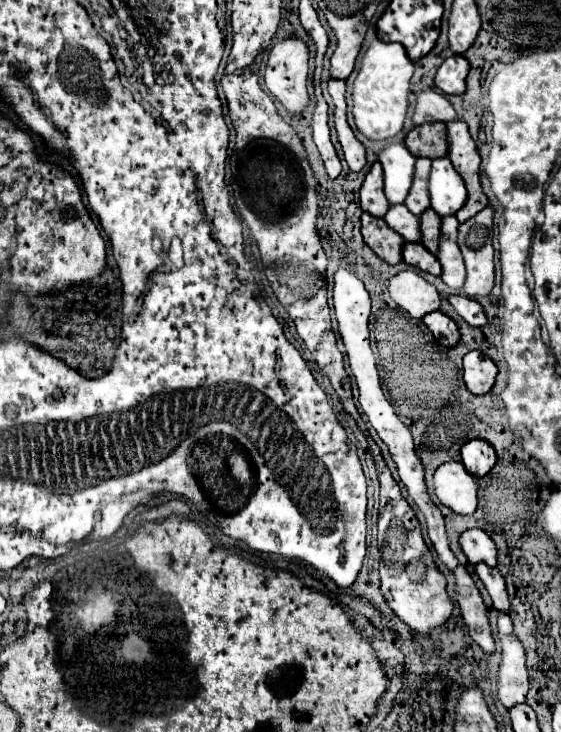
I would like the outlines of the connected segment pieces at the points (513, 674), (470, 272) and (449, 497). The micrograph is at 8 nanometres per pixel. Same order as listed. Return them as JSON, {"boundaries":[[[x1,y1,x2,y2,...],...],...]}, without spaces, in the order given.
{"boundaries":[[[508,614,498,616,498,636,502,642,502,662,498,668,498,700,512,708,524,702,528,692,526,656,520,640,512,632,512,620]],[[486,206,458,228,458,248,466,264,466,296,488,296,494,288,494,248,492,248,492,208]],[[444,462,434,472,436,498,456,514,472,514,476,510,476,478,468,474,462,462]]]}

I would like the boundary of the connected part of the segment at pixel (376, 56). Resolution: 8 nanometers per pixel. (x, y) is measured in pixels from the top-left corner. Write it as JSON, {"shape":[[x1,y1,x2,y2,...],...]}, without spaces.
{"shape":[[374,40,368,46,352,88,352,100,354,100,352,114,358,130,366,138,386,140,386,138,394,138,402,130,408,110,408,90,410,90,412,72,414,72,414,64,406,56,404,46,400,46,398,42,386,44]]}

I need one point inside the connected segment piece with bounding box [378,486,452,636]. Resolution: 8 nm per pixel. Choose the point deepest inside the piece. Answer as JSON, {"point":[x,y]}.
{"point":[416,591]}

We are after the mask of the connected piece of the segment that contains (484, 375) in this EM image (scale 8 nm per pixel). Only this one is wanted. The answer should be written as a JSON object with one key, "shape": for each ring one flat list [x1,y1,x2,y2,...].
{"shape":[[472,350,464,356,464,382,472,394,486,394,492,388,496,374,496,364,480,350]]}

